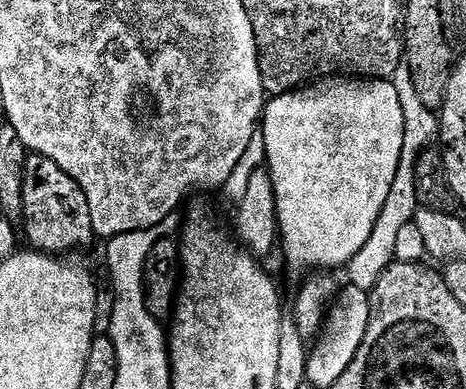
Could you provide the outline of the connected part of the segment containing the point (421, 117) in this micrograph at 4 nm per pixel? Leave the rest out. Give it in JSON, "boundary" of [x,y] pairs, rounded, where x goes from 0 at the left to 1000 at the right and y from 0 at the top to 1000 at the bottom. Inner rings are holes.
{"boundary":[[[871,167],[856,172],[843,211],[852,229],[852,249],[861,249],[861,280],[869,301],[869,362],[861,383],[861,414],[852,424],[852,455],[843,455],[843,486],[835,486],[835,509],[826,514],[826,530],[818,537],[818,558],[809,558],[809,578],[800,578],[800,599],[792,599],[792,620],[783,620],[783,640],[775,640],[775,650],[766,650],[740,689],[742,725],[790,753],[805,740],[830,684],[850,674],[852,609],[861,602],[861,589],[869,589],[869,578],[891,568],[891,550],[903,537],[899,429],[903,432],[910,388],[931,370],[925,365],[940,352],[942,337],[946,339],[944,298],[921,283],[903,260],[903,249],[895,249],[882,175]]]}

